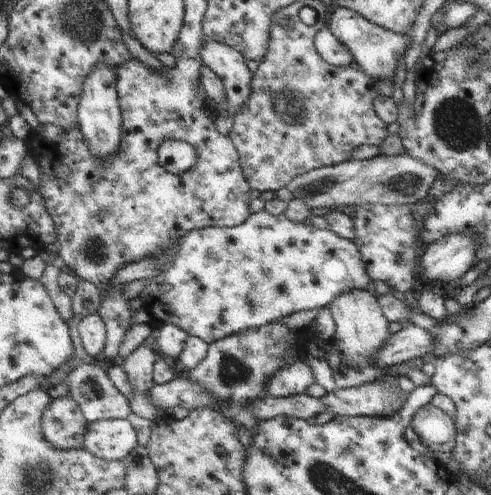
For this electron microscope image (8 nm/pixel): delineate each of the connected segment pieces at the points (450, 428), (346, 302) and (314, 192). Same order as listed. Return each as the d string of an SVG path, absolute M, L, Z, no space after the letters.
M433 404L425 406L413 420L413 428L417 434L421 434L421 438L425 440L425 444L435 450L437 454L453 454L455 448L459 446L457 436L457 424L453 424L453 420L441 412L439 408L435 408Z
M359 290L359 292L345 292L339 296L331 306L333 318L337 322L337 332L331 340L333 346L343 354L343 364L349 368L367 368L367 366L377 366L379 356L391 342L391 320L383 312L383 306L379 304L379 298L371 294L369 290Z
M375 156L371 160L351 160L333 168L319 168L315 172L297 176L287 188L295 198L303 198L311 208L329 208L329 206L361 206L361 204L383 204L383 206L407 206L419 200L425 200L431 186L441 178L441 170L407 156Z

